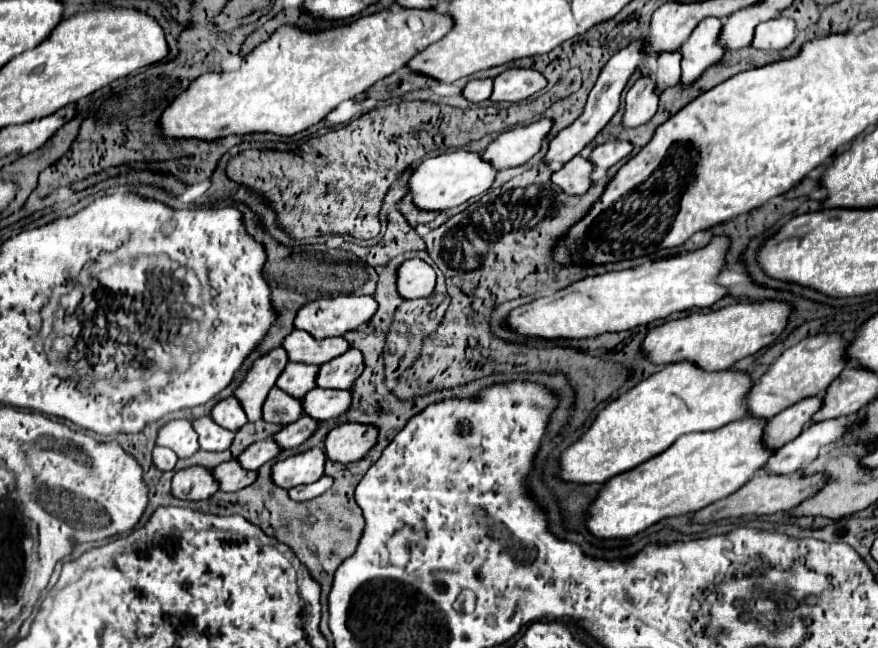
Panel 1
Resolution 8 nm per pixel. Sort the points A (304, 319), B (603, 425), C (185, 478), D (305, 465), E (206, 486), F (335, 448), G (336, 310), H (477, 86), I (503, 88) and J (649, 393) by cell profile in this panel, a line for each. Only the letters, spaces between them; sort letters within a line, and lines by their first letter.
A G
B J
C E
D
F
H
I

